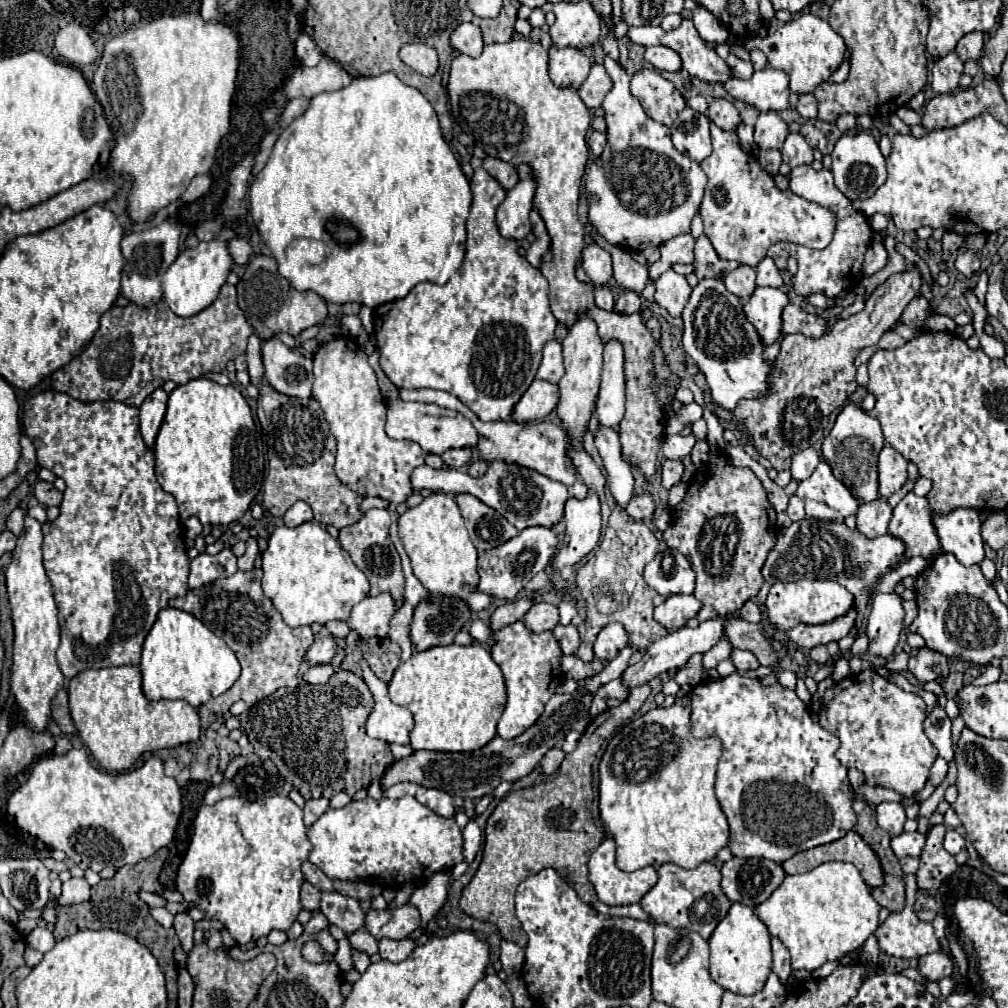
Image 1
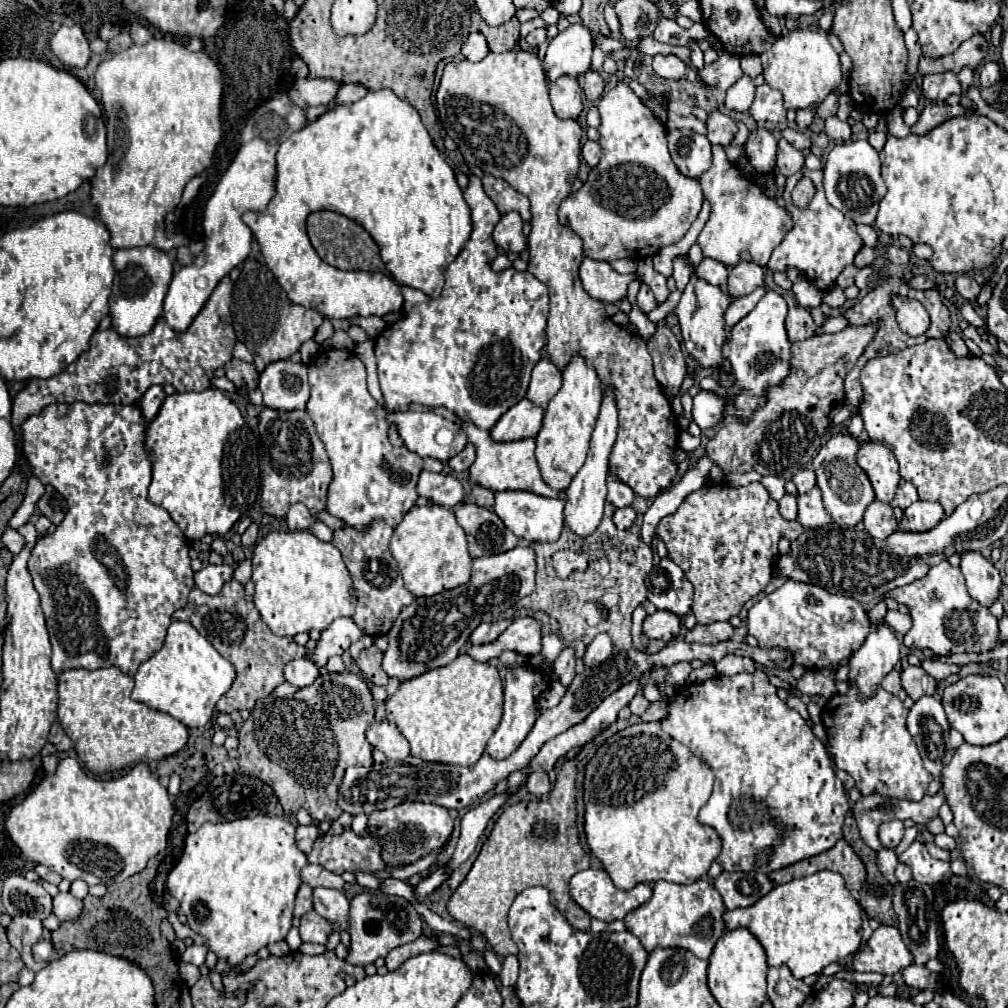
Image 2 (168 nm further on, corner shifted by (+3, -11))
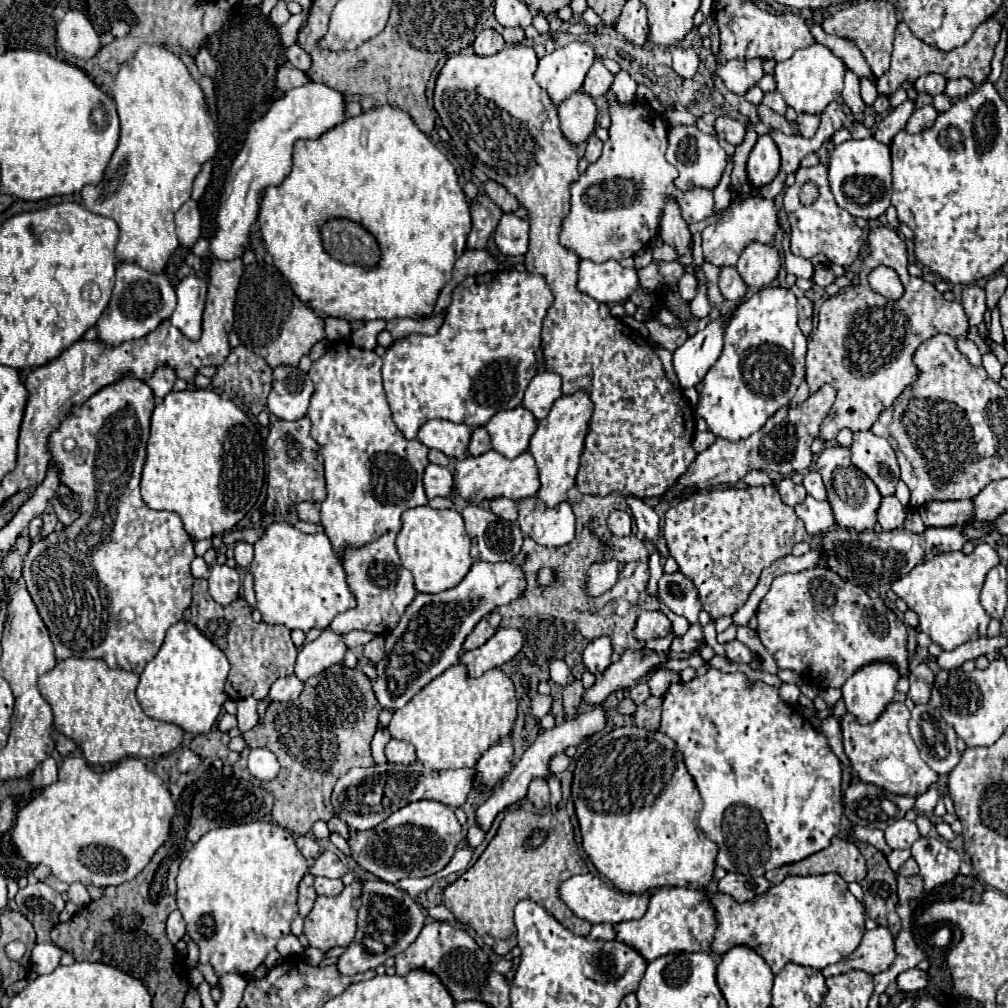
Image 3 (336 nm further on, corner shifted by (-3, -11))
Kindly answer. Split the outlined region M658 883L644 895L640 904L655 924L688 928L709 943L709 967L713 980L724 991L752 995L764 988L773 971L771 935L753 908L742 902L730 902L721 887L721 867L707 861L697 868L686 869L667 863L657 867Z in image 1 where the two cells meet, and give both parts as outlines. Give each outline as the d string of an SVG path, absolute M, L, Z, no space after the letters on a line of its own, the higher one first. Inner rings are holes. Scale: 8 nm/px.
M707 861L697 868L686 869L667 863L657 867L658 883L644 895L640 904L650 914L655 924L666 924L672 928L688 928L698 932L704 940L710 939L712 931L724 919L732 906L721 887L721 867L718 862Z
M733 902L707 942L710 947L709 967L712 978L724 991L752 995L764 988L769 974L773 971L771 935L753 908L745 906L742 902Z

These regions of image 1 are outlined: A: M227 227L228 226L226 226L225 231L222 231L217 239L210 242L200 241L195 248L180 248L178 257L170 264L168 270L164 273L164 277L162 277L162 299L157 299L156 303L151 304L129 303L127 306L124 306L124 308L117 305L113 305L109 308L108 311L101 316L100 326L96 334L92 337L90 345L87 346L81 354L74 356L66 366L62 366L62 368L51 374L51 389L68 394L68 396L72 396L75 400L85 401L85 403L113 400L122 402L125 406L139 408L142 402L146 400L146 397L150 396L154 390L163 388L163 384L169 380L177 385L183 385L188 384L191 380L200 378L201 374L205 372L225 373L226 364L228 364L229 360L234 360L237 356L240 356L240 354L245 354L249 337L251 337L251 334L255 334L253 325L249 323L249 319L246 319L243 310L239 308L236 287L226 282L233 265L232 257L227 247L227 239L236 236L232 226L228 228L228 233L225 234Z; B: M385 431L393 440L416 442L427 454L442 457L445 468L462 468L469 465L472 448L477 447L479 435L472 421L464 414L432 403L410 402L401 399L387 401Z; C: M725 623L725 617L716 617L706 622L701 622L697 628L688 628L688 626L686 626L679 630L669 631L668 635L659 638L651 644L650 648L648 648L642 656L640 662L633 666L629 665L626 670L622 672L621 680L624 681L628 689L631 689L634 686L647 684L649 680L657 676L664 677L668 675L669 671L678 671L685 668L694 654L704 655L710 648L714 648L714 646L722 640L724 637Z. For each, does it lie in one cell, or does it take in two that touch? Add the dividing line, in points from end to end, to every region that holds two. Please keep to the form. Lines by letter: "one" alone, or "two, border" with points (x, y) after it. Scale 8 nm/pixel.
A: two, border (226, 282), (209, 305), (188, 317), (177, 315), (163, 298)
B: two, border (471, 448), (450, 448), (440, 456)
C: one

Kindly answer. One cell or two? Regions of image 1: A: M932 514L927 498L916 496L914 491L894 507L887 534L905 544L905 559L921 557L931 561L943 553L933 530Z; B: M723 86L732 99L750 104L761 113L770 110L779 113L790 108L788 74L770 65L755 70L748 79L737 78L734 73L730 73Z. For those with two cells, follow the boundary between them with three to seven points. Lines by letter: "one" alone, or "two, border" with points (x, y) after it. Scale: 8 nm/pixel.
A: one
B: one

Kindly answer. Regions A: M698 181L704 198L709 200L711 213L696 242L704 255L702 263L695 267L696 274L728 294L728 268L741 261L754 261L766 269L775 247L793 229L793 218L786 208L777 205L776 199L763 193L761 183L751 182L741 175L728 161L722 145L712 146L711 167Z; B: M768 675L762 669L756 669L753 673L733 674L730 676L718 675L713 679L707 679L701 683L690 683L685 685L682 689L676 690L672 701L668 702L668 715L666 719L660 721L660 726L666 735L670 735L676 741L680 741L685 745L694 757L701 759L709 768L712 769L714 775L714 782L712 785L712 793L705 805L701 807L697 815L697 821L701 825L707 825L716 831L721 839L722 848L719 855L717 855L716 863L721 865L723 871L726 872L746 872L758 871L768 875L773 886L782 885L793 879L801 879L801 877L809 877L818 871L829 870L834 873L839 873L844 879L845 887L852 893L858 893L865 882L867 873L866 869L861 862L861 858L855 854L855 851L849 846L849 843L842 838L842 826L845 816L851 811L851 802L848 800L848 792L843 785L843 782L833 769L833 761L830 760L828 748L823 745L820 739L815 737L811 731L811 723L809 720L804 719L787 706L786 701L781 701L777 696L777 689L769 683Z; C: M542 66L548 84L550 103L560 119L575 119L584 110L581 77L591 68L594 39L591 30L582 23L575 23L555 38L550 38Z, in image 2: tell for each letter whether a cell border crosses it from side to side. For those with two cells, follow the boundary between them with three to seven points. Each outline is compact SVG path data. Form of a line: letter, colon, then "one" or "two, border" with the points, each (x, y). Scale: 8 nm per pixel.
A: two, border (704, 258), (714, 258), (727, 268)
B: two, border (842, 838), (831, 848), (782, 868), (777, 868), (767, 874)
C: two, border (579, 79), (574, 76), (563, 75), (548, 84)

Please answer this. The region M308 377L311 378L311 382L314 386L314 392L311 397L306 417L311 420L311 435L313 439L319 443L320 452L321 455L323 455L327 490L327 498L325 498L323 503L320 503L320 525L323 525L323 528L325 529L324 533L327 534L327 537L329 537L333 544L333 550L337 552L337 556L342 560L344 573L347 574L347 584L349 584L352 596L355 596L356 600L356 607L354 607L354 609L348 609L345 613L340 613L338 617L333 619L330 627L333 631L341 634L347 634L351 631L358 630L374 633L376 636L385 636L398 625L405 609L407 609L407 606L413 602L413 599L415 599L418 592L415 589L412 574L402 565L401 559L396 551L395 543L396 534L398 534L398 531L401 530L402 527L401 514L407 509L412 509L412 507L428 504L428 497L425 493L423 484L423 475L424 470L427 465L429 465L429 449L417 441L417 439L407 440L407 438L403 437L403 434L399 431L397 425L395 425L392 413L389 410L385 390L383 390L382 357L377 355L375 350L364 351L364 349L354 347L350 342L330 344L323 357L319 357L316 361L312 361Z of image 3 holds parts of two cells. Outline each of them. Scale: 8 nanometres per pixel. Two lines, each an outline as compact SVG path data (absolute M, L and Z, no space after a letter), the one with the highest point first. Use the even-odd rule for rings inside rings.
M350 342L330 344L323 357L319 357L316 361L312 361L308 377L311 378L314 392L311 397L306 417L311 420L311 435L313 439L319 443L320 452L321 455L323 455L327 490L327 498L325 498L323 503L320 503L320 525L323 525L323 528L325 529L324 533L327 534L327 537L329 537L333 544L333 550L337 552L337 556L342 558L342 550L346 546L361 547L361 545L366 545L366 543L372 543L373 541L376 541L376 539L379 539L381 535L387 533L387 531L394 531L398 534L398 531L401 530L402 527L401 514L407 509L412 509L412 507L428 504L428 497L425 493L423 484L423 475L424 470L427 465L429 465L429 449L417 441L417 439L407 440L407 438L403 437L403 434L399 431L397 425L395 425L392 413L389 410L385 390L383 390L382 357L377 355L375 350L364 351L364 349L354 347Z
M387 531L373 541L361 547L346 546L342 550L342 564L347 574L347 584L355 596L356 607L340 613L330 624L337 633L347 634L351 631L367 631L376 636L385 636L398 625L407 606L417 595L414 578L403 567L396 551L396 533Z

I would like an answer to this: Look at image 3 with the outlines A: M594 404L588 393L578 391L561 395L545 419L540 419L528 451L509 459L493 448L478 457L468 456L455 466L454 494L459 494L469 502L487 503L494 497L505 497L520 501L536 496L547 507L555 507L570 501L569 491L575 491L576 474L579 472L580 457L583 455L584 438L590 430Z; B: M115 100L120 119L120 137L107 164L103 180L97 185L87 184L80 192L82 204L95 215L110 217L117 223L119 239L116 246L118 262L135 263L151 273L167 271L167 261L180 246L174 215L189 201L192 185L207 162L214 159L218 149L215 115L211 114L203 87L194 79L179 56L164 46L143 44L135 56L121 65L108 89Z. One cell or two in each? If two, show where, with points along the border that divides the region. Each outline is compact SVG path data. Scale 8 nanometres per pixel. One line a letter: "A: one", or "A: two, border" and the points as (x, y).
A: two, border (527, 452), (538, 468), (540, 485), (536, 495)
B: one

